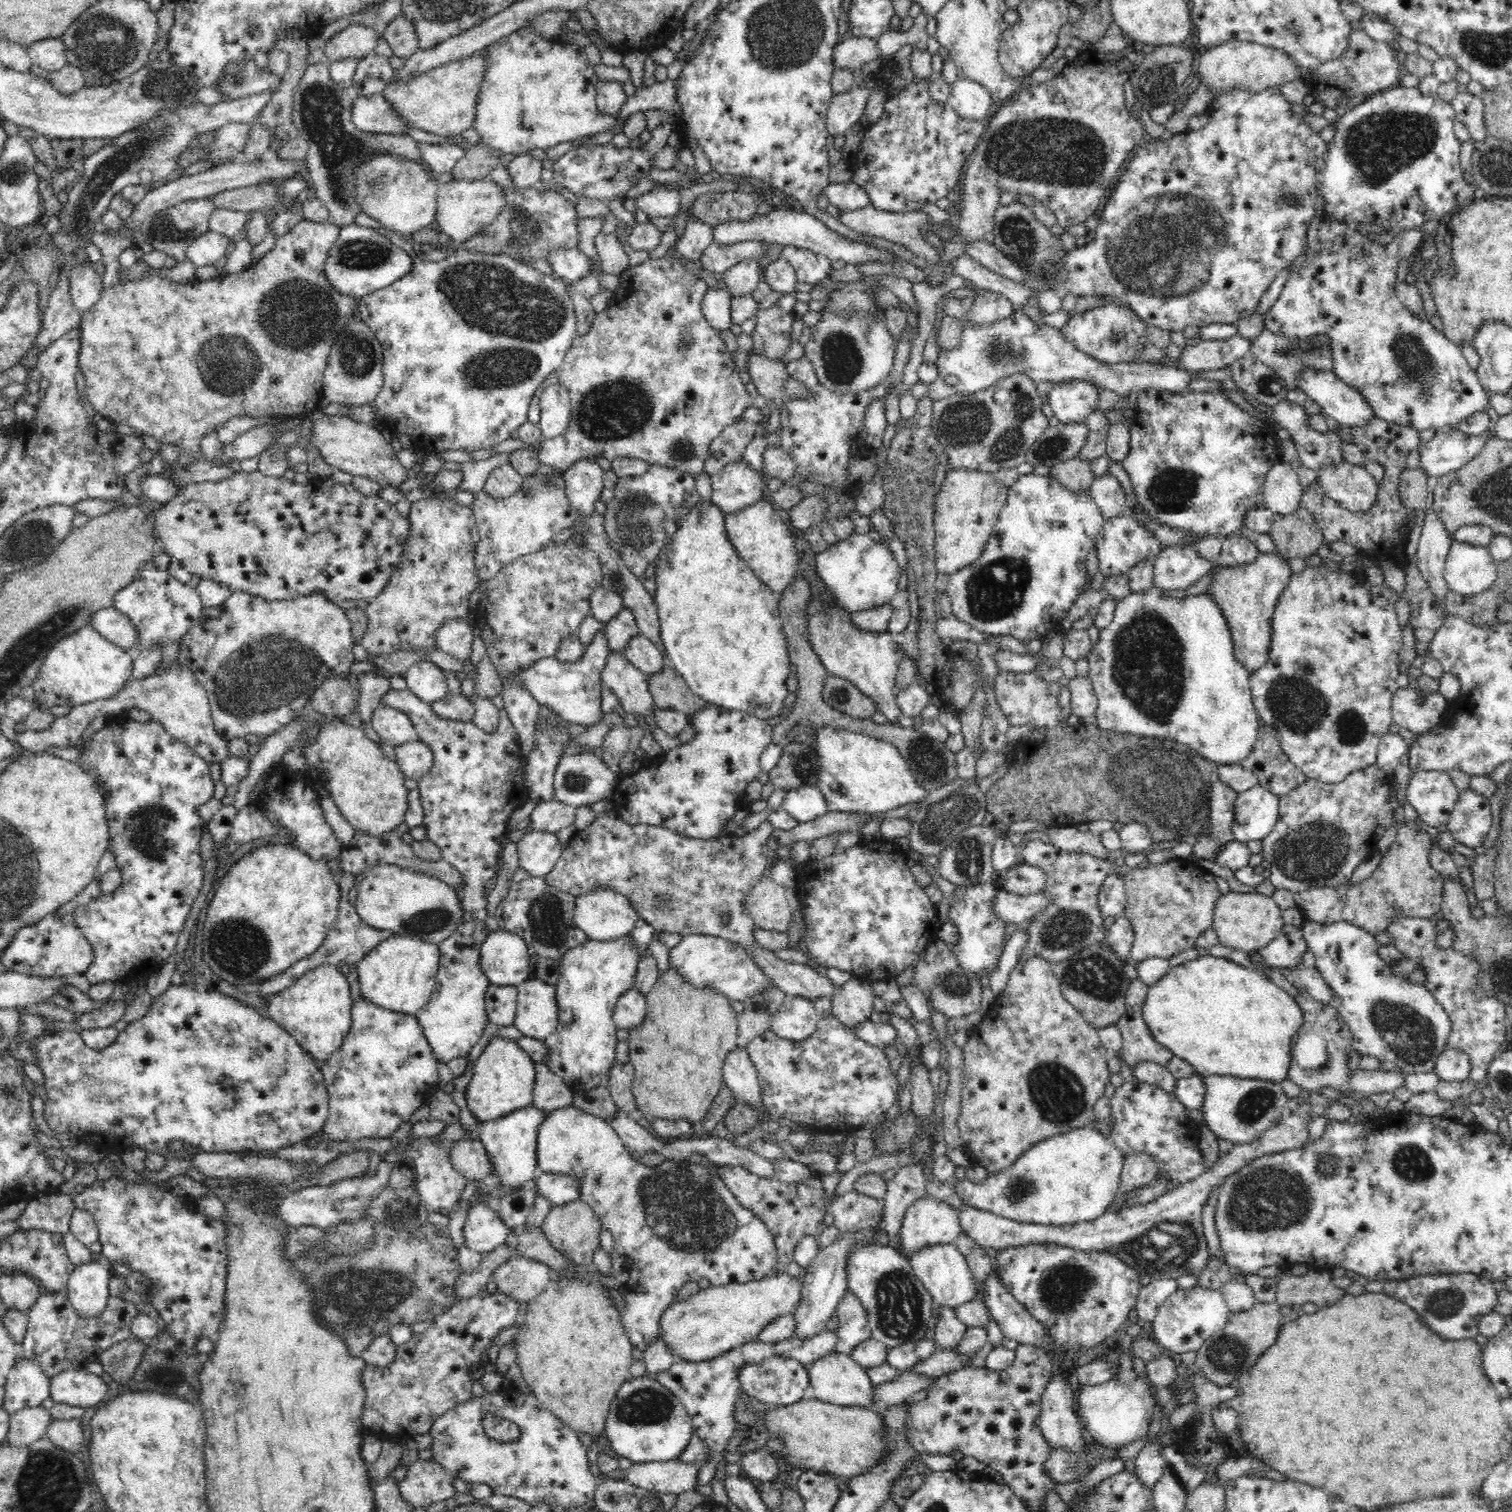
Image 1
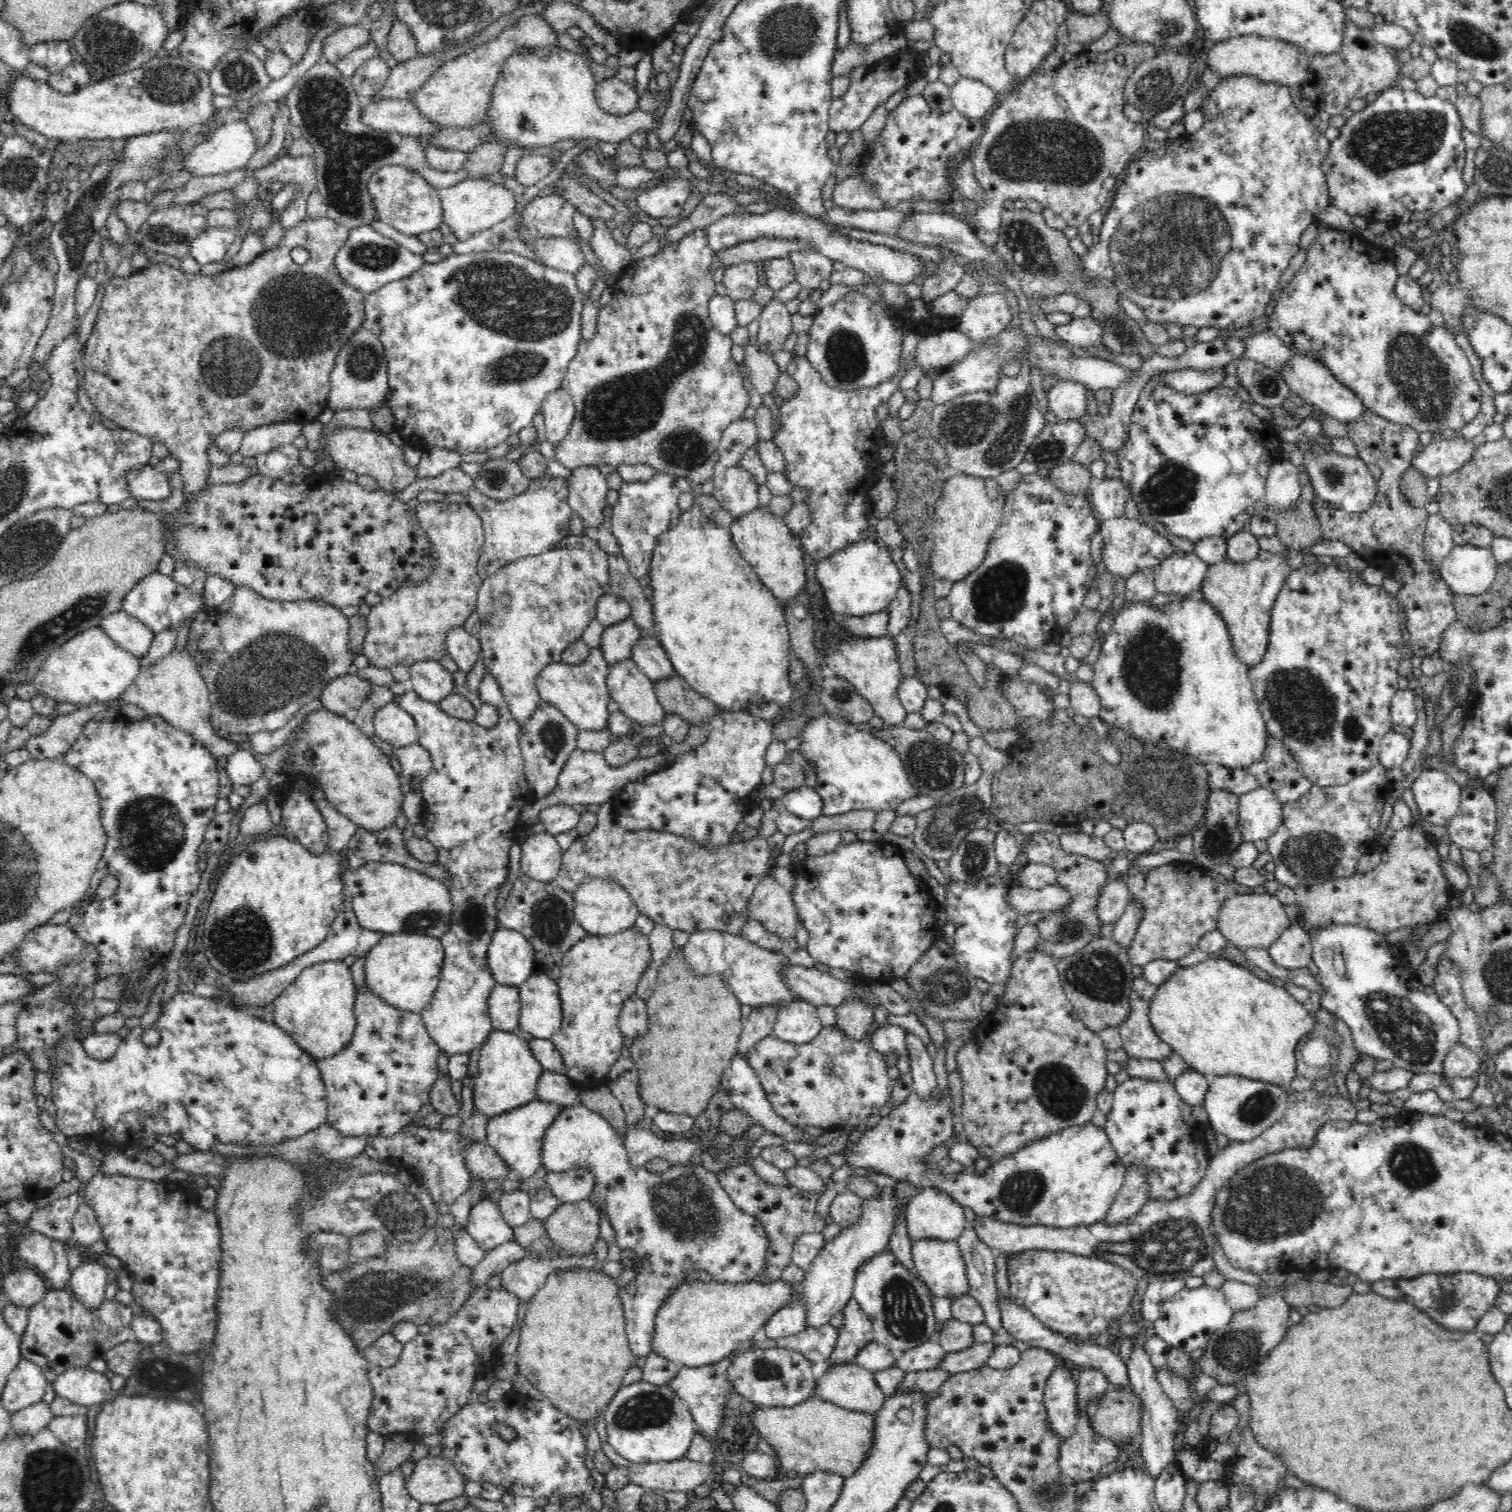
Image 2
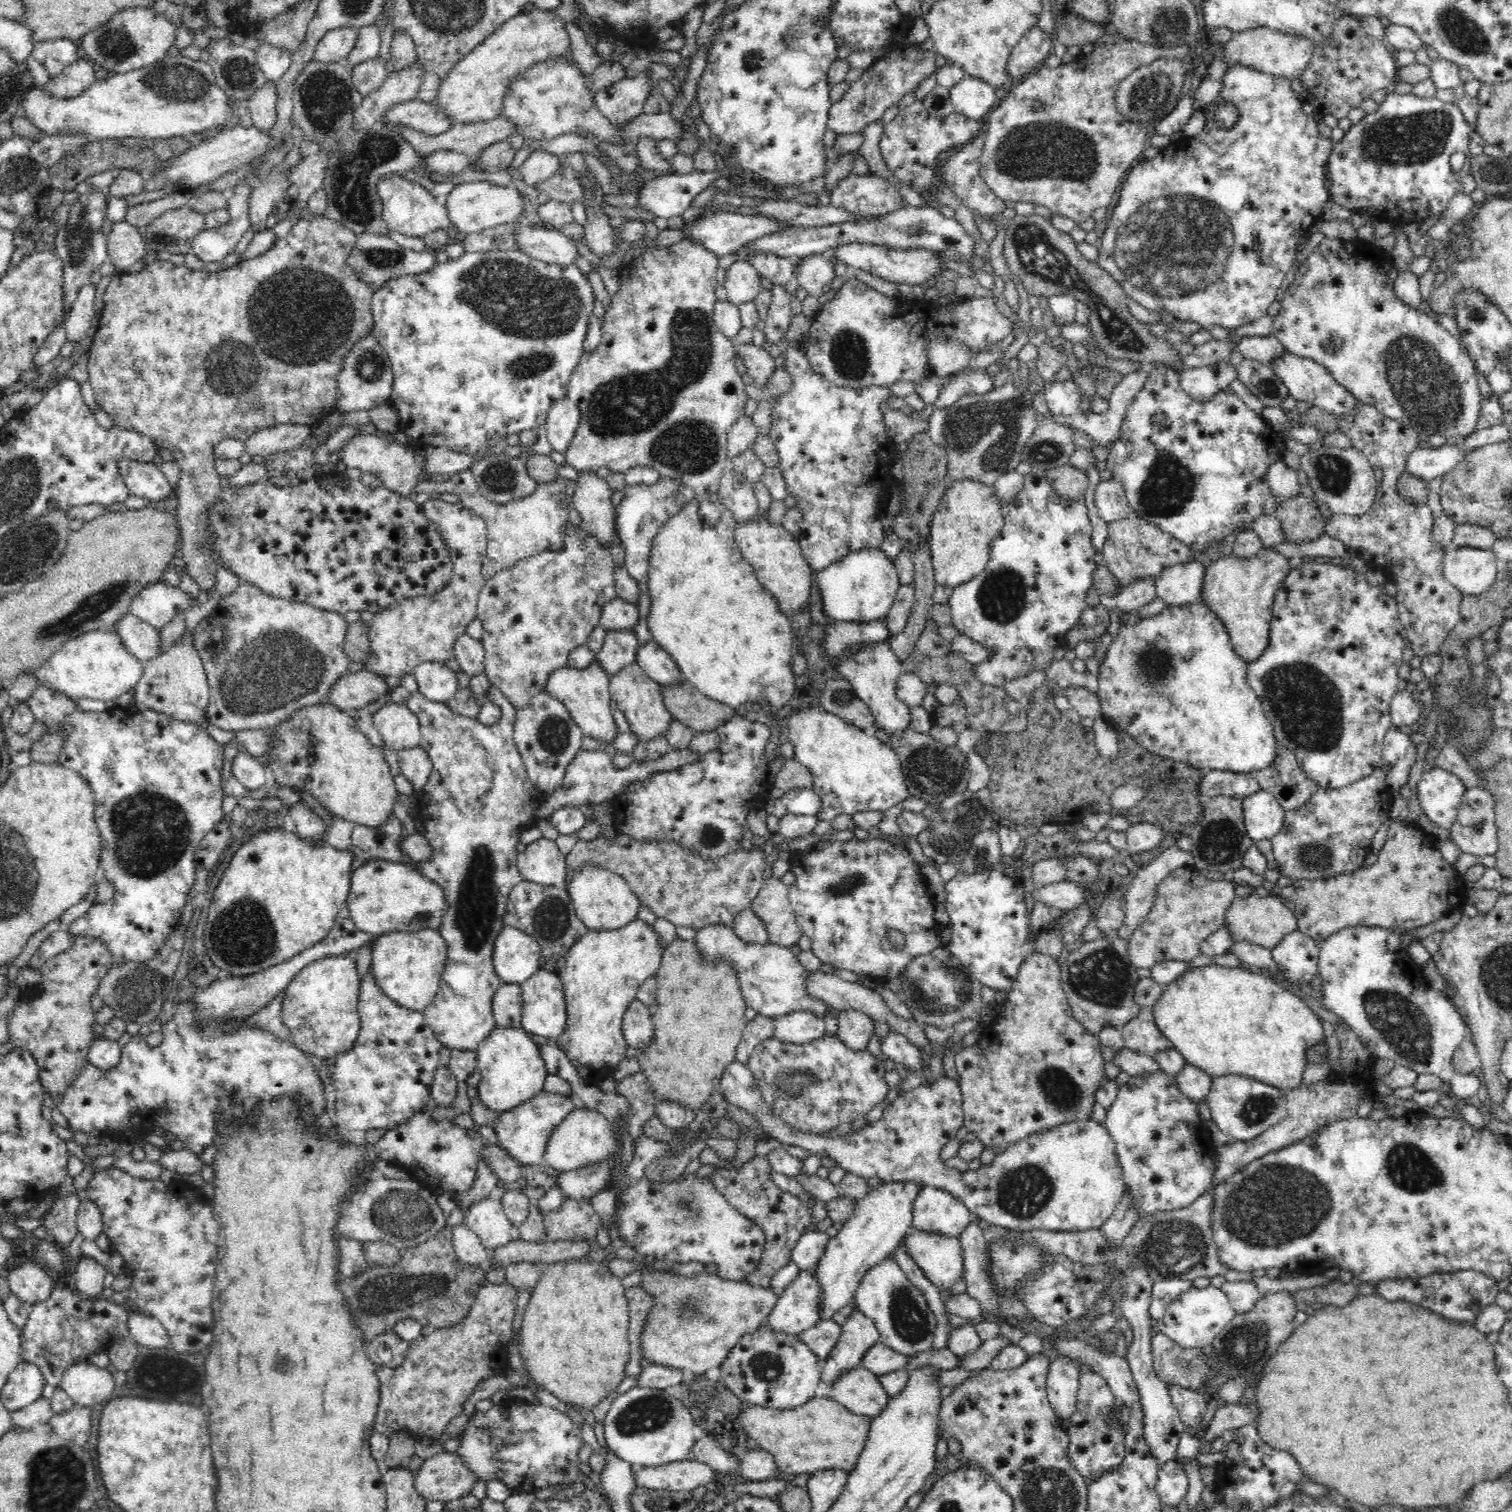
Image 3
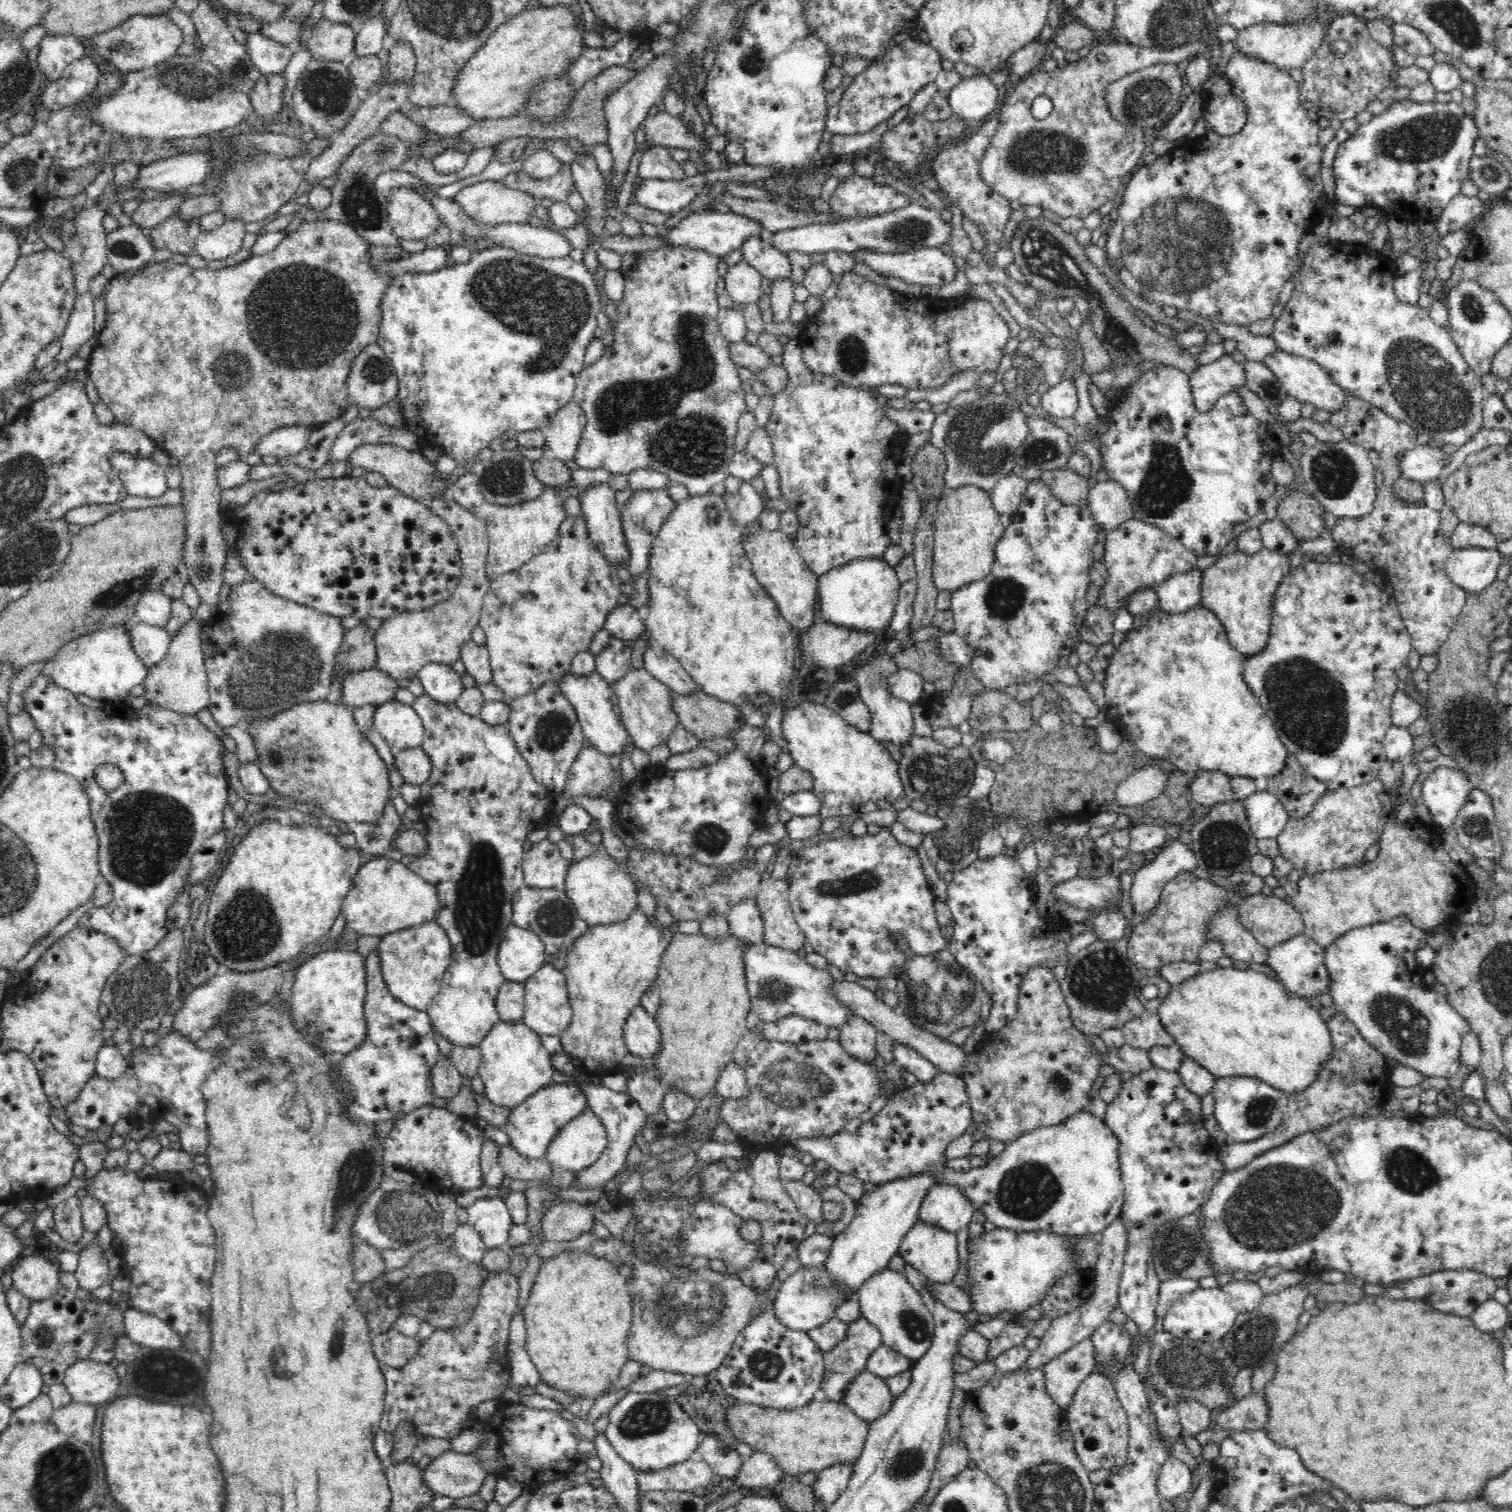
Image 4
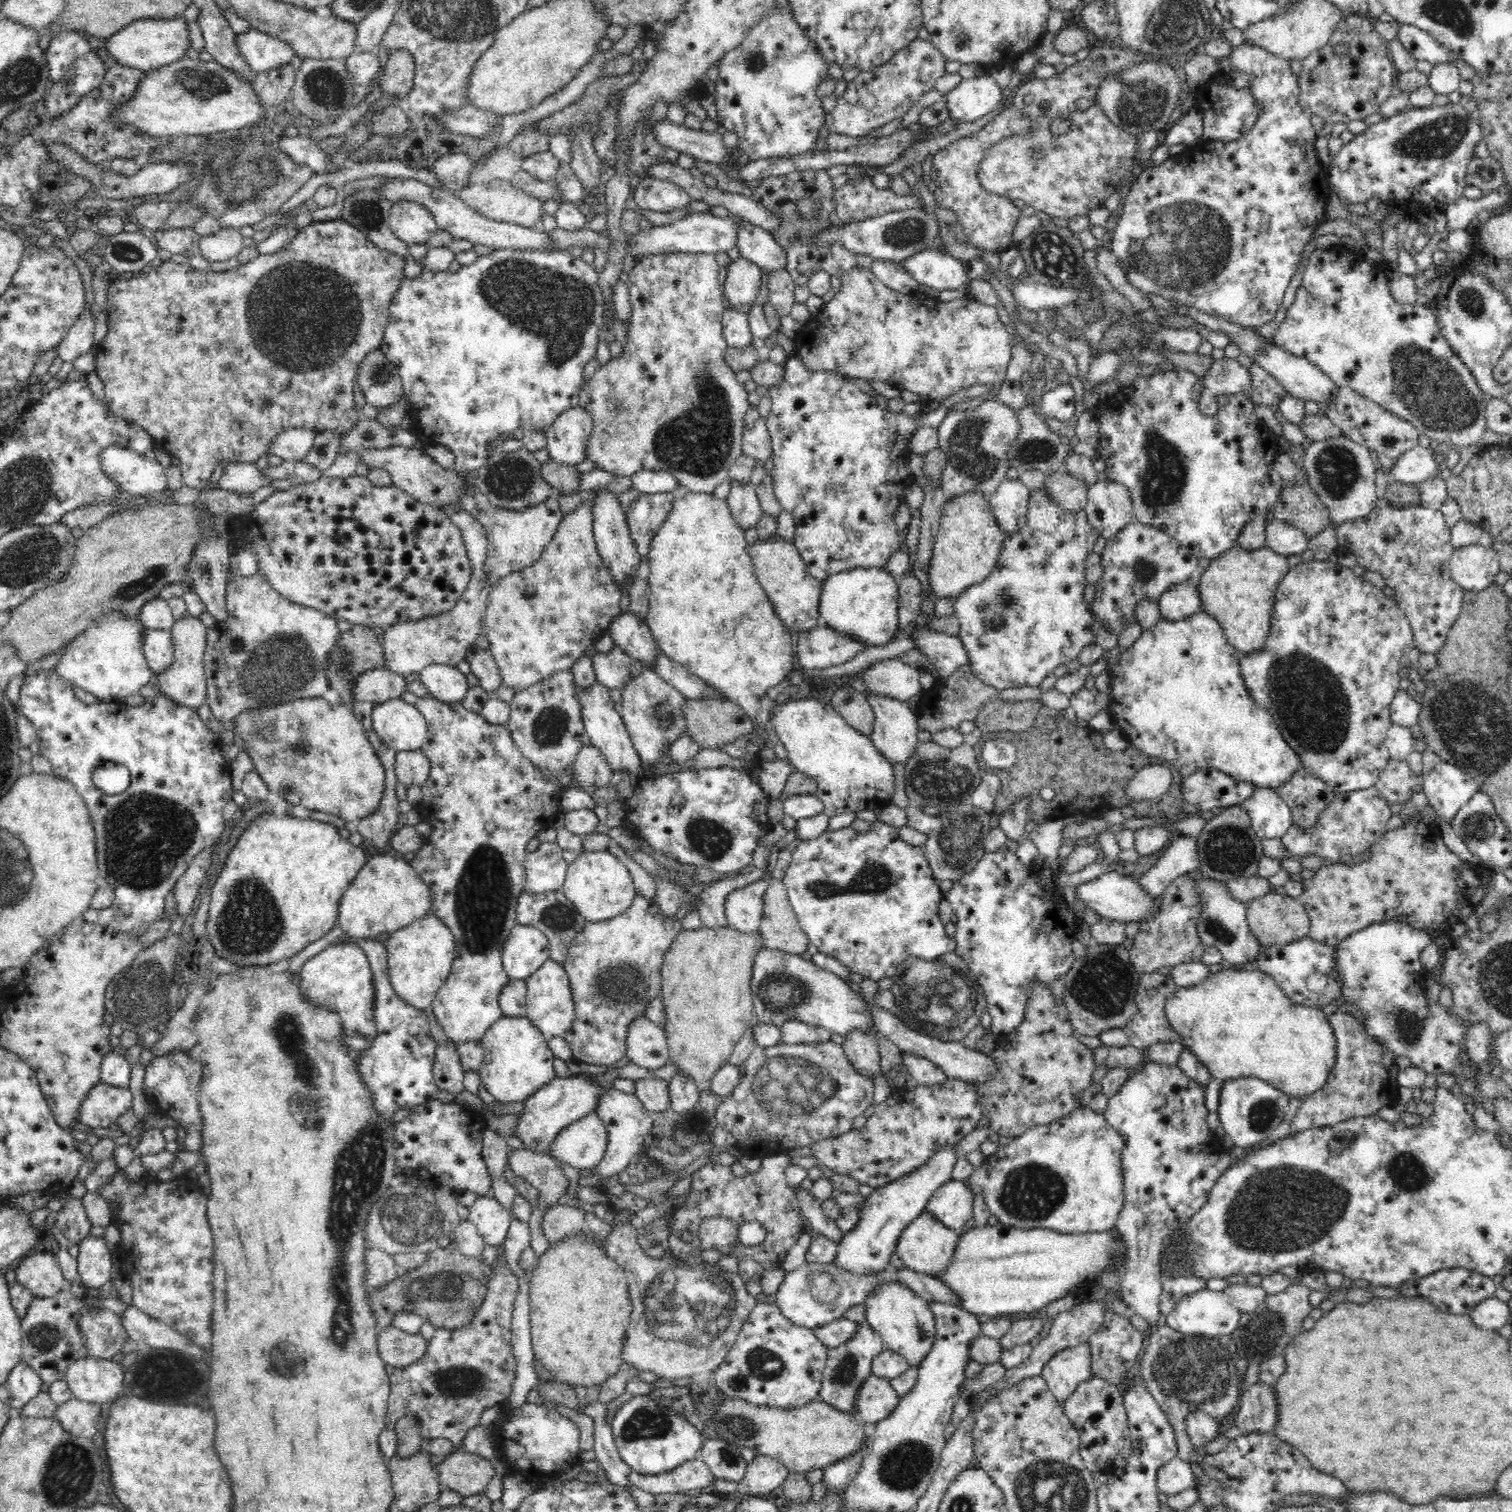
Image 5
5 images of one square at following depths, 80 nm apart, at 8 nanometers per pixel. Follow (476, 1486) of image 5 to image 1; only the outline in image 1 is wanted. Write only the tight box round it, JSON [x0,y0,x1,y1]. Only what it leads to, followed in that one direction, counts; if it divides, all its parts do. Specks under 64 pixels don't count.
[398,1459,454,1508]

